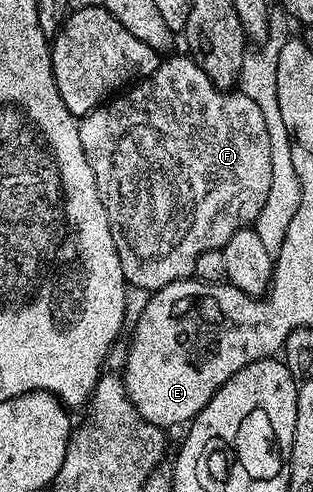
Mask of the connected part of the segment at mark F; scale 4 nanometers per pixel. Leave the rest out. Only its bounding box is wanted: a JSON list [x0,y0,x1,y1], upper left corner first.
[79,56,273,292]

